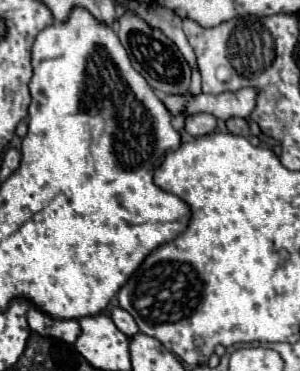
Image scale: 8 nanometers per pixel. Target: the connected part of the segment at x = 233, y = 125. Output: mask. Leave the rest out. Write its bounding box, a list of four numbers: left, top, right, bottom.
[227,119,249,137]

